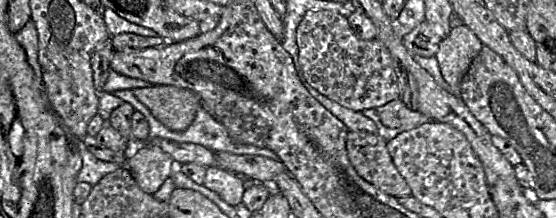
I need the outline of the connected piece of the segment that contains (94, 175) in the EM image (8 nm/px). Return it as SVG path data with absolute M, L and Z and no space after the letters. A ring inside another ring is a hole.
M61 122L62 126L64 127L64 129L66 130L66 134L69 140L69 148L73 147L73 144L75 144L75 146L78 148L78 150L81 153L81 157L82 157L82 167L80 169L80 171L77 173L76 179L78 182L87 182L88 184L90 184L91 186L96 185L105 175L116 171L117 169L119 169L121 166L117 163L113 163L113 162L106 162L106 161L102 161L101 159L98 159L97 157L95 157L93 154L91 154L87 149L85 144L83 143L83 141L79 141L77 139L74 139L72 137L72 134L70 133L70 131L64 126L64 124Z

